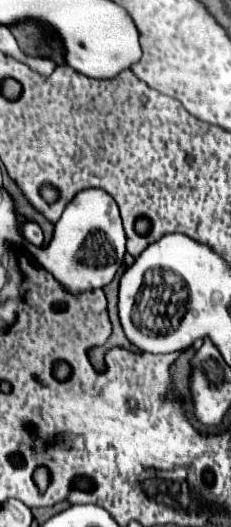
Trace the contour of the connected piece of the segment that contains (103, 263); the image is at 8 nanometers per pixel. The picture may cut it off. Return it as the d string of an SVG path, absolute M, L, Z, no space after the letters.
M101 188L81 190L67 204L47 246L38 248L28 242L24 246L61 286L65 286L69 294L103 288L113 280L125 256L125 232L121 226L119 206L111 194Z

